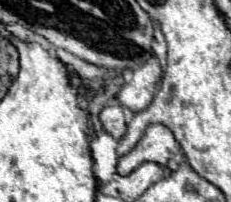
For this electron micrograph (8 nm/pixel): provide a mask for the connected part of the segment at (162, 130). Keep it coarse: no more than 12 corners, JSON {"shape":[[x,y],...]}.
{"shape":[[151,124],[133,152],[119,158],[127,176],[143,162],[165,166],[179,150],[167,126]]}

